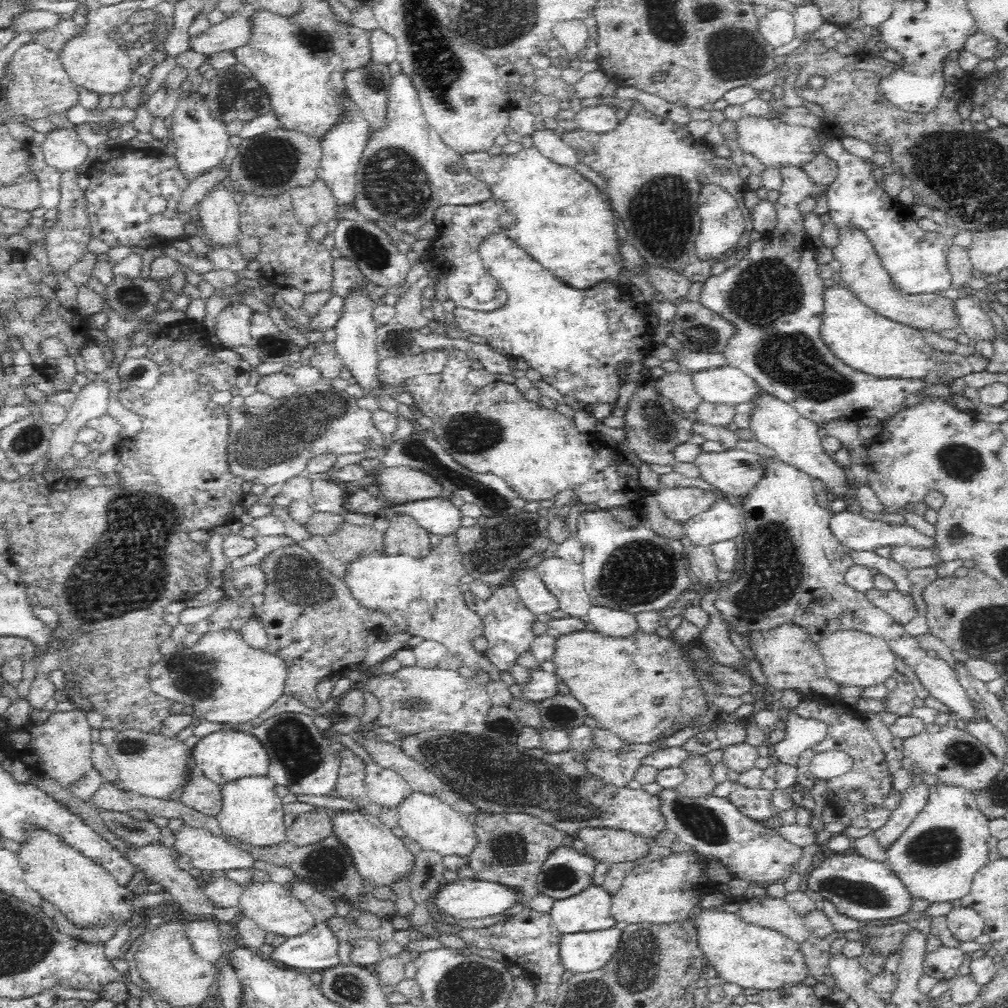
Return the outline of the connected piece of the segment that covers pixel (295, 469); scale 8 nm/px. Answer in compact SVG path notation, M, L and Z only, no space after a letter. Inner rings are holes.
M325 387L320 392L310 393L307 395L290 395L288 398L281 400L275 400L269 407L256 408L247 407L241 405L239 407L230 407L228 411L229 415L229 441L228 441L228 466L230 466L230 473L235 476L242 477L245 481L251 481L252 484L261 484L265 487L271 486L277 483L283 484L290 478L303 474L308 462L311 458L314 458L319 454L335 454L336 456L341 454L360 454L360 452L366 452L366 450L376 450L380 448L382 443L385 443L385 434L376 428L374 421L372 421L372 412L364 408L360 408L356 403L356 398L346 394L346 391L332 390L331 387Z

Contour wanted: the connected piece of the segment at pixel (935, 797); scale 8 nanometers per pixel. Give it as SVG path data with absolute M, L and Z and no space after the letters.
M940 783L928 786L928 798L910 827L886 850L886 864L914 898L933 902L959 899L970 892L974 875L989 862L986 845L991 821L977 806L975 792Z

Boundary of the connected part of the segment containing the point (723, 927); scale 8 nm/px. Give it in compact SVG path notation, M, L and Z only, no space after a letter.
M703 908L694 918L696 942L718 978L742 988L775 989L806 980L809 975L800 945L777 930L744 921L738 912Z

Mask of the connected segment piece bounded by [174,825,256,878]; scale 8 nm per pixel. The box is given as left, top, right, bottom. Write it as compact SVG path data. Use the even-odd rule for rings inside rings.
M182 826L174 833L176 851L190 856L194 871L206 878L212 872L253 869L256 859L250 851L234 846L208 830Z

